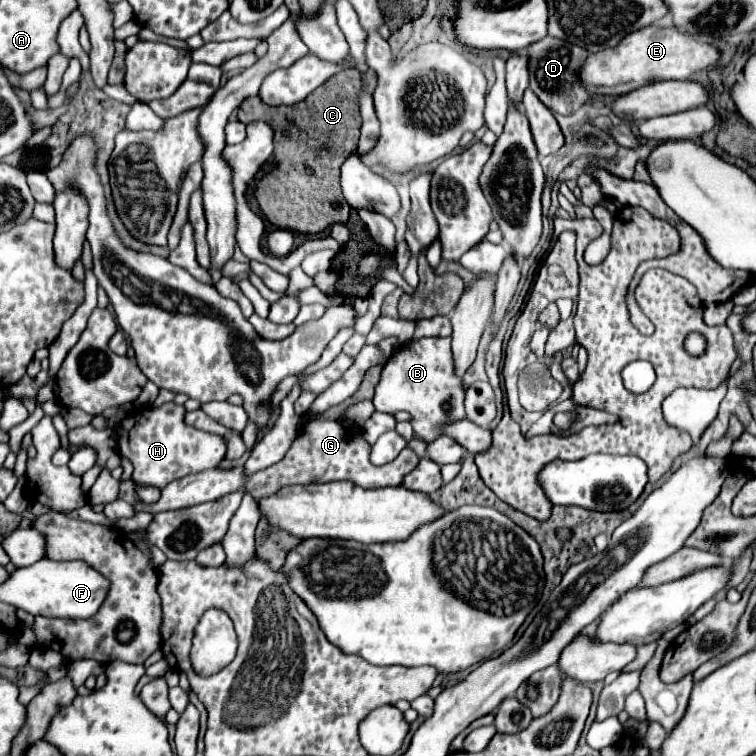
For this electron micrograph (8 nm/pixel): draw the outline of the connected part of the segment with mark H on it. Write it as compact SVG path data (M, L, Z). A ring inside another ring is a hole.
M165 403L159 409L139 411L127 415L117 427L117 449L121 455L131 459L135 471L133 479L141 485L165 487L175 479L185 475L201 473L205 469L219 467L225 457L225 441L219 435L199 431L185 425L185 407L175 403Z

